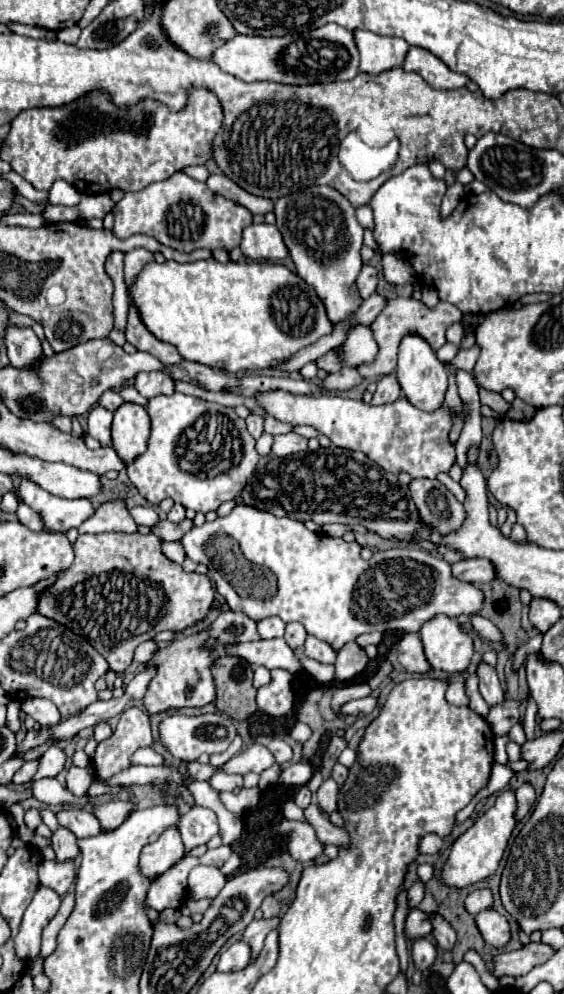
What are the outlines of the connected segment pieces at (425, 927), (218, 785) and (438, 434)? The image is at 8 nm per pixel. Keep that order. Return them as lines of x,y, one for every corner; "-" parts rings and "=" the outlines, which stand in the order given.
410,909
410,913
406,915
406,923
404,923
406,939
426,937
430,931
432,931
432,925
428,921
428,915
420,909
=
218,771
218,773
214,773
214,775
210,777
208,783
210,783
210,787
216,789
218,793
222,793
222,791
234,791
236,787
242,787
242,775
228,775
228,773
=
258,391
256,393
256,403
266,411
266,415
290,423
290,425
310,425
314,427
320,435
326,435
332,445
344,447
350,451
362,451
368,455
374,463
378,463
382,469
392,471
398,475
400,471
408,473
414,479
436,479
438,473
448,473
452,465
456,463
456,445
450,441
450,431
454,427
454,413
448,405
438,407
436,411
428,413
422,409
416,409
406,397
396,399
394,403
386,405
370,405
358,399
348,399
340,395
292,395
288,391

